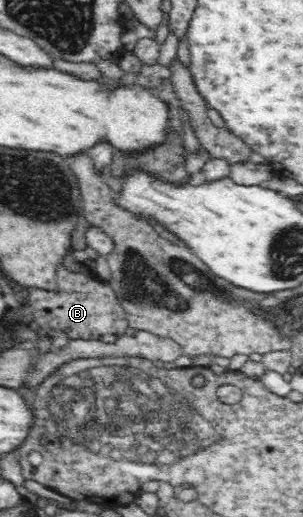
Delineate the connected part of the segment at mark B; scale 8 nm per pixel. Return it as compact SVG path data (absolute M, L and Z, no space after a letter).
M63 264L58 267L56 281L58 286L56 291L31 288L24 303L30 307L34 315L34 324L42 328L40 344L36 346L38 350L45 352L53 349L50 340L43 339L43 335L50 328L62 330L69 339L102 340L104 342L113 342L120 334L126 333L129 325L127 313L108 283L82 275L79 271L70 271Z

